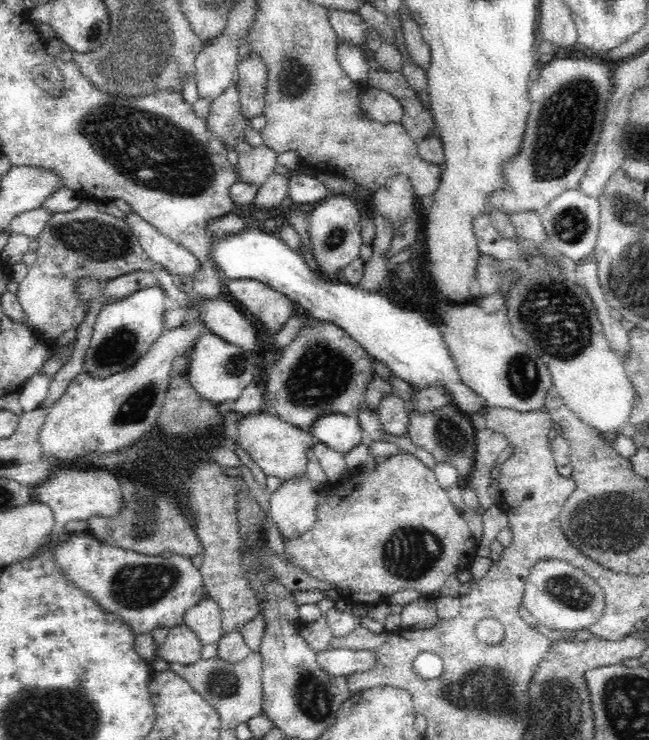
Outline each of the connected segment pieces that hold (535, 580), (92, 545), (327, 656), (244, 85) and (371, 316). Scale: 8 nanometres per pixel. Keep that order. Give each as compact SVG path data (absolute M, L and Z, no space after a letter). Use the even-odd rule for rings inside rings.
M550 558L536 562L530 570L522 604L538 624L544 624L552 630L588 630L602 618L606 610L606 594L584 570Z
M66 532L66 542L56 548L54 558L70 584L90 592L102 610L112 610L112 614L120 616L136 636L150 634L156 628L172 630L184 626L186 612L206 598L202 572L192 566L190 558L178 554L146 556L108 546L90 534L76 536Z
M330 648L318 654L318 664L330 676L350 676L356 672L372 670L378 662L376 652L370 650L350 650L350 648Z
M248 56L238 64L236 72L238 72L236 86L240 96L240 112L252 120L264 114L266 108L268 68L260 58Z
M244 228L240 234L226 234L212 248L212 266L222 274L222 278L230 280L254 280L262 282L268 288L286 294L296 302L296 308L308 310L310 316L326 322L334 322L338 328L346 330L350 338L362 346L368 356L384 362L392 374L400 376L408 384L418 388L438 386L446 390L452 398L452 404L464 414L484 416L486 400L466 384L460 382L460 374L454 366L448 346L444 344L440 322L432 322L422 312L408 312L392 306L386 296L378 292L362 292L362 288L354 288L352 284L330 284L322 282L298 252L292 252L290 244L284 244L276 234L268 234L260 228Z

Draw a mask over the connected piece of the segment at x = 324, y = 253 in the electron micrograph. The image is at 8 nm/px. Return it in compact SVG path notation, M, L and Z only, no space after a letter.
M328 196L318 204L310 216L310 234L314 242L314 254L322 270L340 270L348 268L350 262L360 258L364 238L362 238L362 218L366 206L346 196Z

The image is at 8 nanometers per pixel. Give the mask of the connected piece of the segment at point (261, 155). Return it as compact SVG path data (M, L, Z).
M244 140L236 144L236 152L238 152L238 162L240 162L236 174L240 182L256 186L260 190L264 182L274 174L274 168L278 166L276 164L278 154L266 144L262 148L254 148Z

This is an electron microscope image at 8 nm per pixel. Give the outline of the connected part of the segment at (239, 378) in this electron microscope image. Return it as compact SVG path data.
M204 334L194 350L192 350L192 362L190 362L190 370L186 372L188 382L194 386L194 390L198 394L202 394L202 398L210 400L212 404L222 404L226 400L238 400L242 390L254 382L254 376L258 374L258 364L254 364L246 352L242 352L242 348L228 344L226 340L218 338L218 334Z

